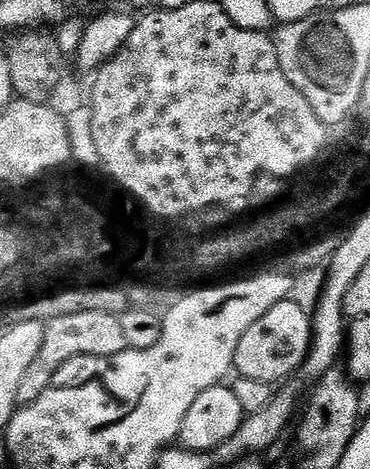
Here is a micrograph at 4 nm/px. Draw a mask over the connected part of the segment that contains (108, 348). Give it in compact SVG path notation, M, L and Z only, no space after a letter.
M77 312L75 316L58 316L58 320L47 323L44 330L42 348L38 348L38 356L34 356L34 364L26 376L22 376L22 385L18 387L18 403L20 406L28 406L42 392L46 392L57 381L56 373L67 362L75 358L104 358L110 360L128 349L126 336L122 328L120 315L110 312Z

